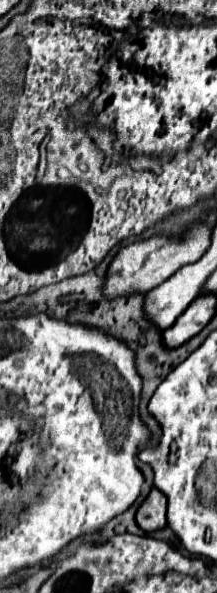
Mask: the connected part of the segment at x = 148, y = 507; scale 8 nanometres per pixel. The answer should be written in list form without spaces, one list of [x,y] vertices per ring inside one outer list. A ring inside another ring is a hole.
[[[157,488],[151,490],[151,494],[145,498],[145,502],[137,510],[137,524],[143,532],[155,532],[163,530],[167,526],[167,498]]]

